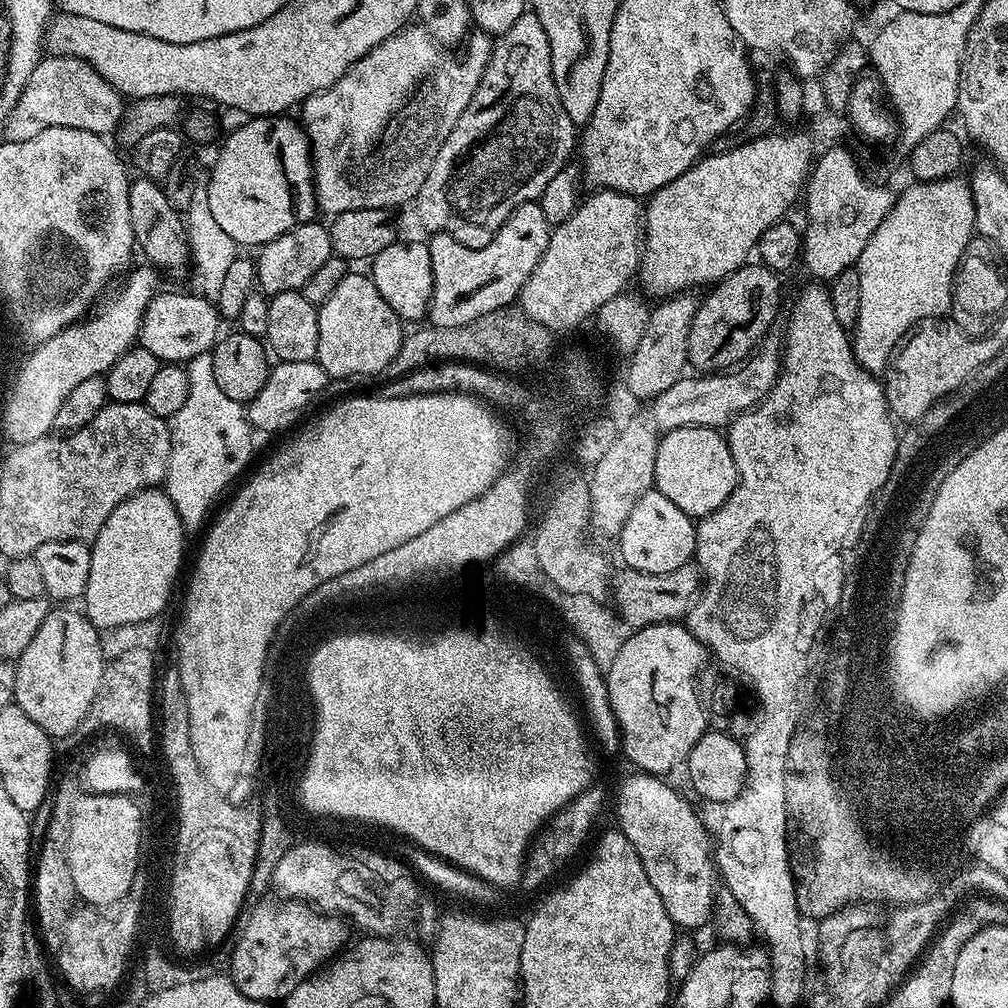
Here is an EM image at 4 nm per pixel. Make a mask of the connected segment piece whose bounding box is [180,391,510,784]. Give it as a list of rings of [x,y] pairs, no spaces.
[[[426,392],[401,394],[398,397],[364,395],[352,394],[333,403],[332,409],[322,413],[301,436],[294,437],[281,452],[274,453],[241,486],[240,493],[229,502],[228,509],[216,521],[211,521],[212,529],[210,524],[208,537],[196,556],[196,569],[187,581],[192,587],[192,596],[188,603],[188,620],[184,620],[184,629],[180,631],[180,662],[181,668],[184,668],[184,688],[188,688],[188,703],[192,707],[192,744],[196,744],[196,756],[200,756],[204,772],[208,772],[216,784],[228,784],[228,780],[236,777],[236,768],[240,768],[242,763],[244,729],[248,728],[252,696],[256,696],[260,680],[261,661],[264,660],[268,636],[272,636],[272,628],[276,628],[276,620],[281,620],[288,608],[294,608],[292,604],[296,604],[296,600],[304,600],[318,585],[329,583],[336,576],[347,577],[352,572],[352,564],[367,565],[383,552],[392,552],[402,544],[409,545],[411,540],[424,530],[429,530],[434,523],[482,495],[509,466],[510,446],[508,448],[508,432],[503,422],[491,412],[492,408],[483,399],[471,392]]]

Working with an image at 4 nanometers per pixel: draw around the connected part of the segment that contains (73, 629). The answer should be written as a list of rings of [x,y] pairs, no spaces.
[[[56,606],[38,626],[30,646],[15,661],[16,694],[14,703],[27,714],[49,738],[66,736],[88,716],[94,698],[102,686],[106,663],[101,633],[88,621],[83,611],[72,606]]]

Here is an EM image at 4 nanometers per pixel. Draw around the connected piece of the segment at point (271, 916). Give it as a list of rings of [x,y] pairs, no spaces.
[[[299,899],[280,902],[258,905],[243,925],[244,940],[236,936],[232,944],[230,979],[248,998],[283,1002],[307,976],[320,971],[349,943],[349,925],[339,915],[325,914]]]

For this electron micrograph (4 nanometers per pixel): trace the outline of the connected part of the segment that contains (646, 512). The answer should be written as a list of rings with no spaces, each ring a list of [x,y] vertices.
[[[649,490],[646,494],[642,494],[642,498],[638,498],[638,502],[634,502],[634,510],[630,510],[630,518],[626,518],[626,526],[622,526],[620,535],[618,537],[620,543],[620,556],[624,559],[622,562],[624,568],[634,568],[639,572],[646,572],[648,574],[666,574],[670,570],[678,570],[678,566],[689,563],[696,554],[696,524],[693,517],[686,515],[682,510],[678,510],[678,506],[674,506],[674,502],[670,502],[670,498],[666,498],[666,494],[655,490]]]

